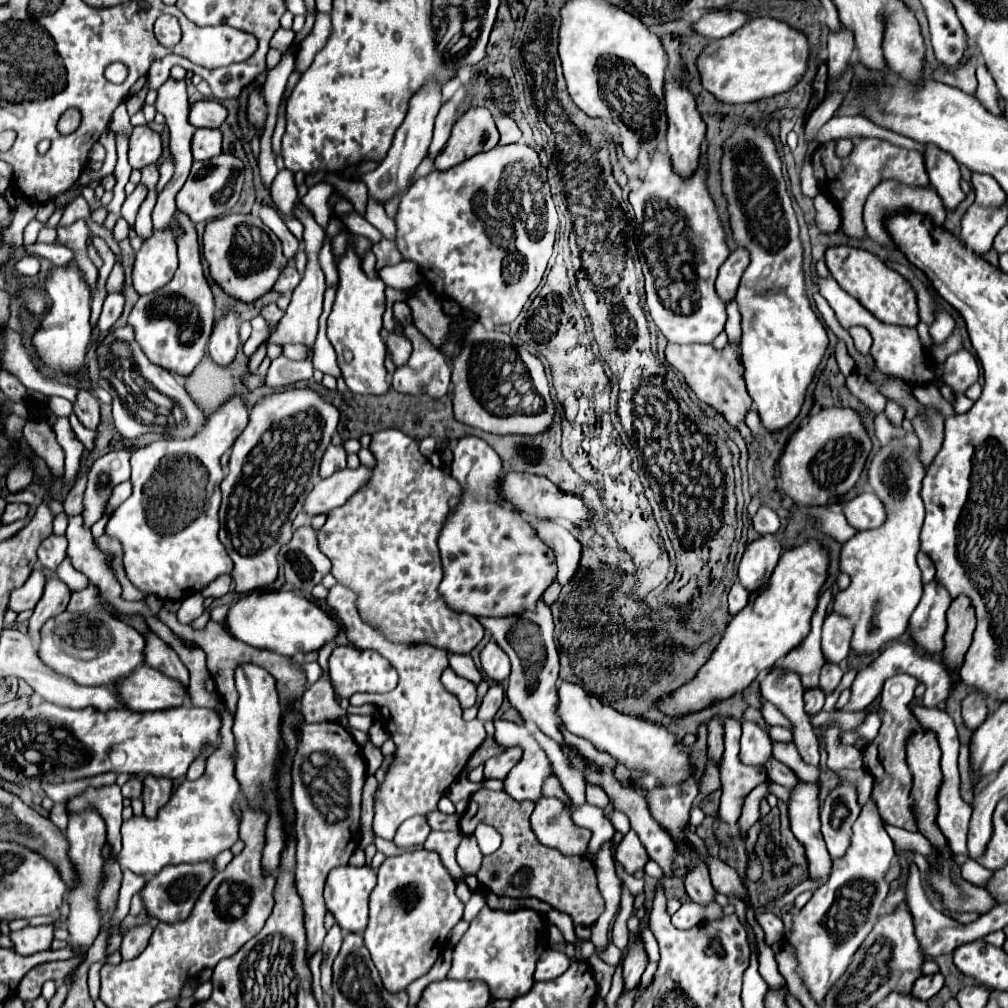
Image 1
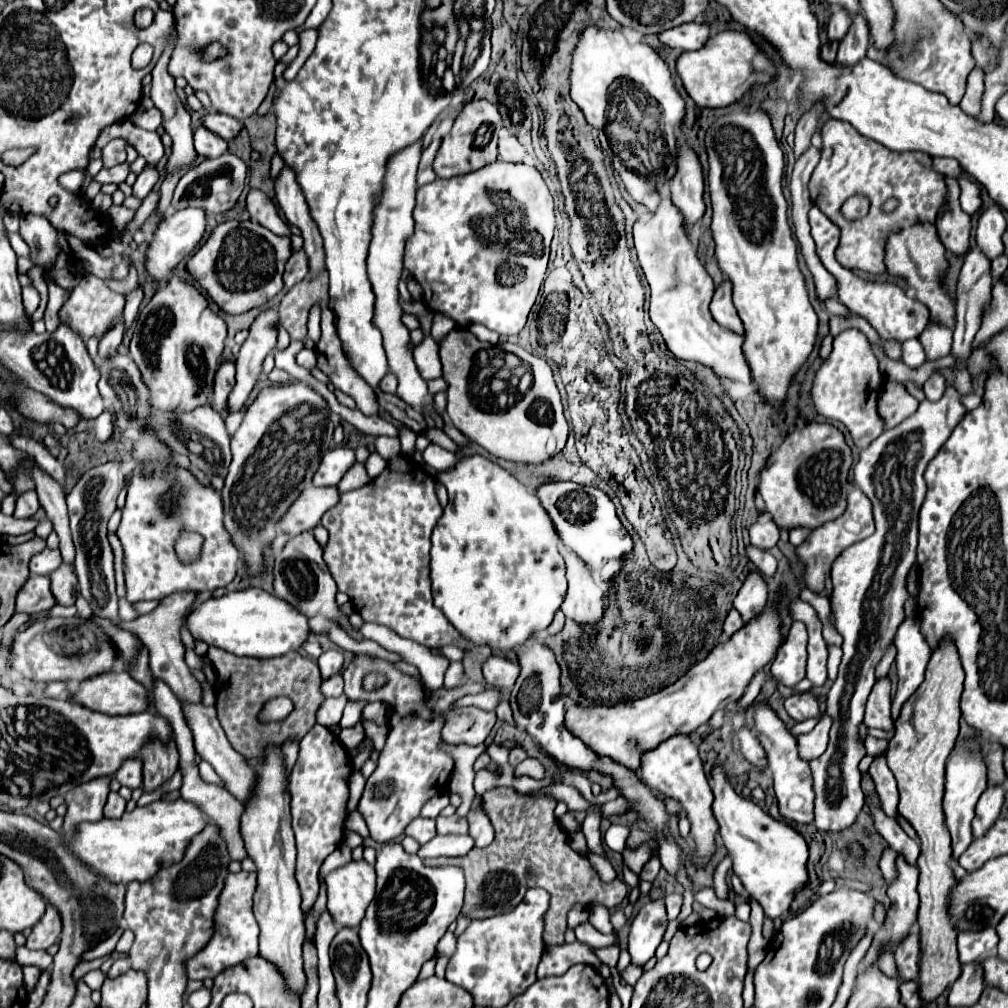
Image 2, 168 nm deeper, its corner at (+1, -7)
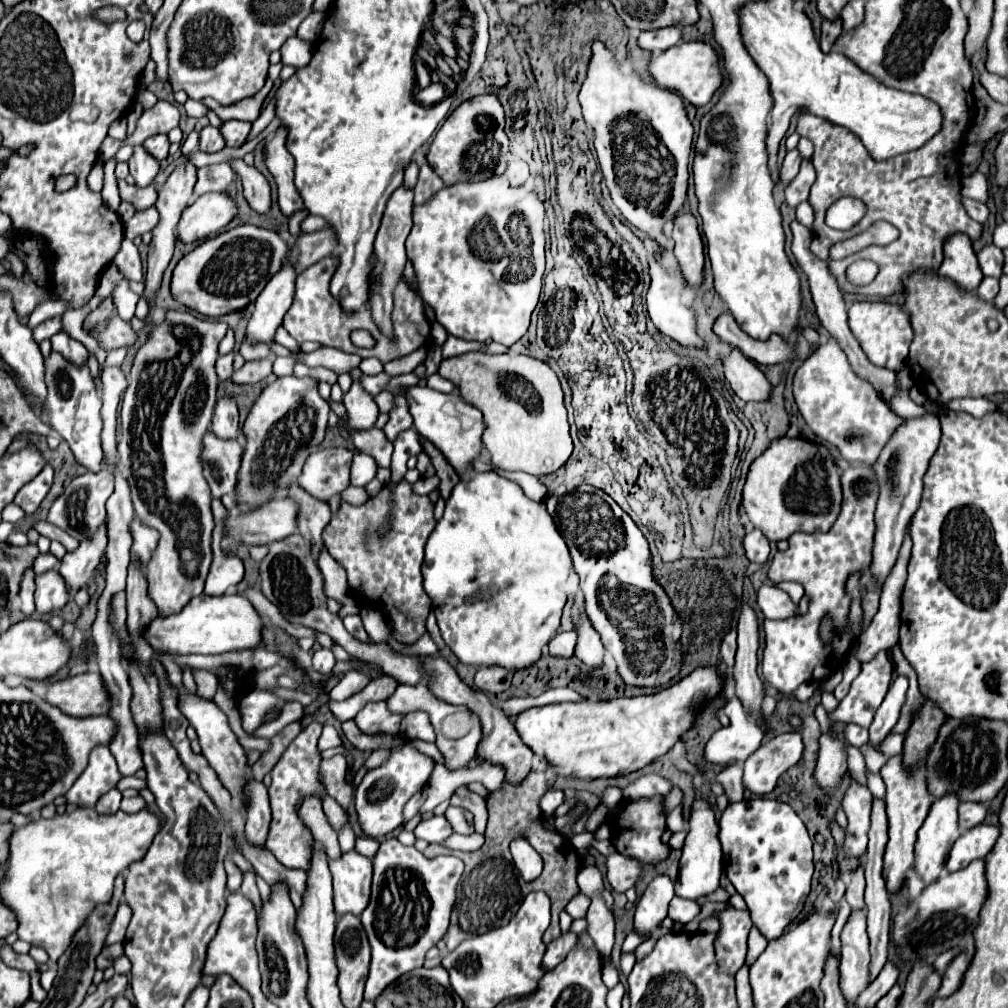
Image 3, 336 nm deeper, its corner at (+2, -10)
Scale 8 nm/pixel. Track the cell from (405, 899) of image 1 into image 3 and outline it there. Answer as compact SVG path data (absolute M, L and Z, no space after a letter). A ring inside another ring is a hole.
M396 838L384 840L374 856L370 904L360 920L372 946L372 964L364 998L374 1002L402 974L424 964L426 952L442 940L456 904L458 882L464 862L454 856L424 858L414 846L402 846Z

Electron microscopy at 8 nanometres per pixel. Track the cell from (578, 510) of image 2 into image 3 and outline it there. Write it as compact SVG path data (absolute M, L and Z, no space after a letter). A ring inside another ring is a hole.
M588 484L578 486L572 494L562 498L550 496L546 506L552 520L556 522L556 528L560 530L562 538L570 548L576 574L580 576L580 588L586 600L588 618L592 618L592 626L596 626L606 650L616 660L622 680L632 686L664 686L670 678L674 678L680 672L682 662L678 640L682 634L682 626L676 618L676 612L672 610L672 604L668 602L668 596L652 580L650 550L644 534L608 494Z

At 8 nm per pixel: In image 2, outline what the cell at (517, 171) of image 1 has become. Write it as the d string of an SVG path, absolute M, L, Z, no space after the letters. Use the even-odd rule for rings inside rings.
M495 161L489 163L485 167L481 167L479 171L467 173L467 175L459 175L453 179L437 179L435 183L423 185L417 191L417 207L413 211L413 219L415 219L415 233L407 239L405 245L405 269L421 283L423 287L423 303L431 309L437 311L449 319L455 321L457 327L467 329L469 325L481 323L487 329L497 331L499 335L517 335L525 323L527 323L527 315L537 299L537 293L541 289L541 283L545 279L545 269L547 269L547 259L549 259L549 245L553 239L553 231L555 231L555 213L553 213L553 197L543 181L543 177L539 175L539 171L535 167L525 167L525 165L515 165L515 163L505 163L505 161Z

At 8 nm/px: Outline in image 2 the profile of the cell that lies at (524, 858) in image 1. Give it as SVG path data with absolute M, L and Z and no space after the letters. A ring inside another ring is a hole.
M493 787L483 793L483 809L487 811L495 839L485 849L471 849L467 855L457 859L423 859L425 865L459 865L465 869L465 905L461 915L467 919L483 919L501 913L509 913L517 907L529 887L543 887L551 893L551 931L543 933L547 945L561 945L567 913L575 903L589 905L597 901L607 909L617 907L629 893L627 885L619 879L613 883L601 881L585 855L579 855L569 845L567 831L559 825L553 815L555 799L549 795L523 795L513 787Z

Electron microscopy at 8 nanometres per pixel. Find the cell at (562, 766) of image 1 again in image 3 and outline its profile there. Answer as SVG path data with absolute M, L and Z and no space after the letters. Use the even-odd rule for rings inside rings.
M410 712L402 718L402 726L400 726L400 734L406 736L408 740L426 740L426 742L434 742L434 730L432 724L428 720L426 712Z

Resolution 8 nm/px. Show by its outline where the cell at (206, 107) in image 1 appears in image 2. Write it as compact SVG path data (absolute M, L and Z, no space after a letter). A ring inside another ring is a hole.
M213 111L213 113L207 113L207 115L203 117L203 125L205 125L207 129L211 129L213 133L217 133L219 137L223 137L225 141L237 137L237 135L241 133L241 129L243 129L243 123L241 123L239 119L233 119L233 117L229 117L229 115L215 113L215 111Z

